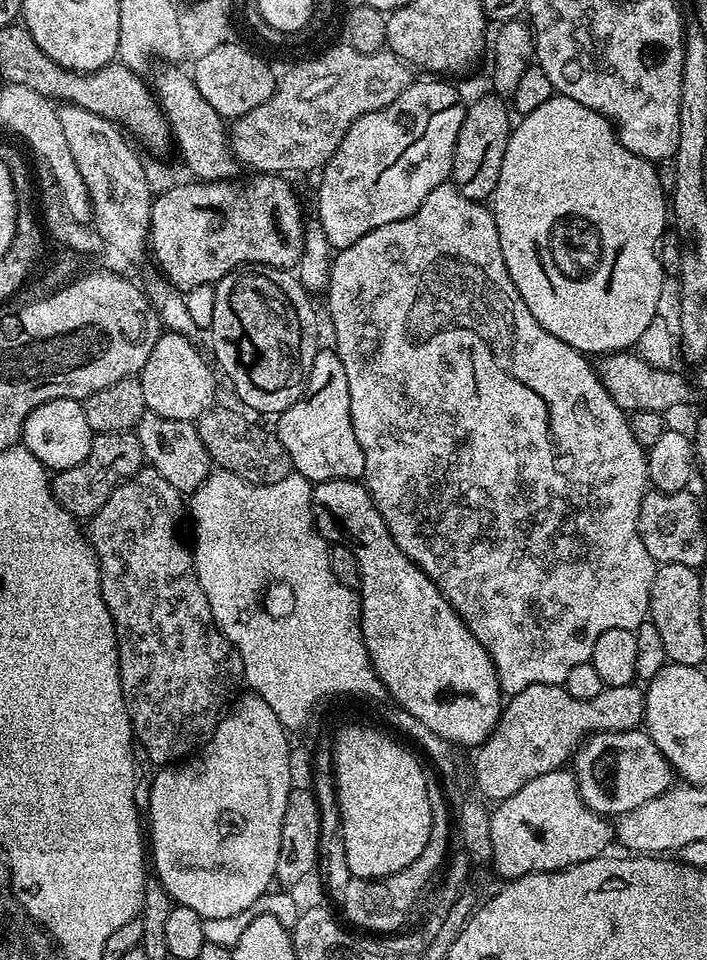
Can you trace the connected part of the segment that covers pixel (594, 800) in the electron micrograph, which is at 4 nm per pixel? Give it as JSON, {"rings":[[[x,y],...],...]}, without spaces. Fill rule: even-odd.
{"rings":[[[640,728],[634,731],[596,732],[587,737],[573,755],[572,770],[576,773],[584,804],[610,818],[636,809],[643,802],[664,793],[674,782],[668,760],[647,731]]]}

